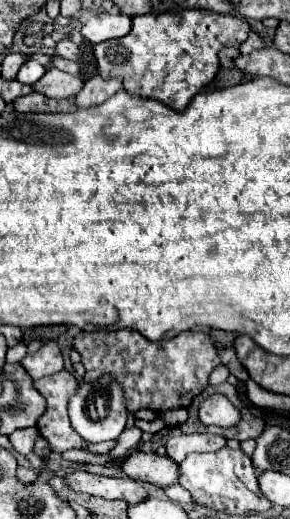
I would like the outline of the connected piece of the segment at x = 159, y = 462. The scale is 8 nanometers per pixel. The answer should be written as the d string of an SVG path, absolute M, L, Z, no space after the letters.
M136 451L132 455L128 455L124 461L122 461L122 471L130 477L130 479L136 479L136 481L148 481L148 483L154 483L158 487L168 487L172 483L178 481L178 465L174 461L170 461L170 457L160 457L158 453L142 453L142 451Z

